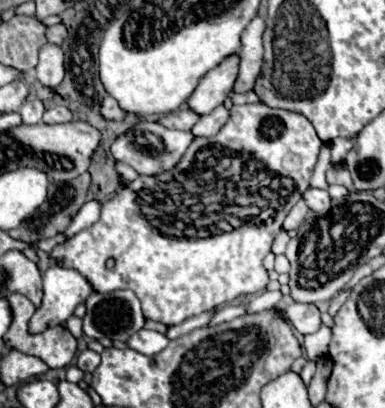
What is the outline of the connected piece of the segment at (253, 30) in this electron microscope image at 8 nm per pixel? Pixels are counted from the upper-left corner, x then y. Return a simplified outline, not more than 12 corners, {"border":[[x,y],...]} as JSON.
{"border":[[264,21],[242,37],[236,93],[252,91],[262,67]]}

